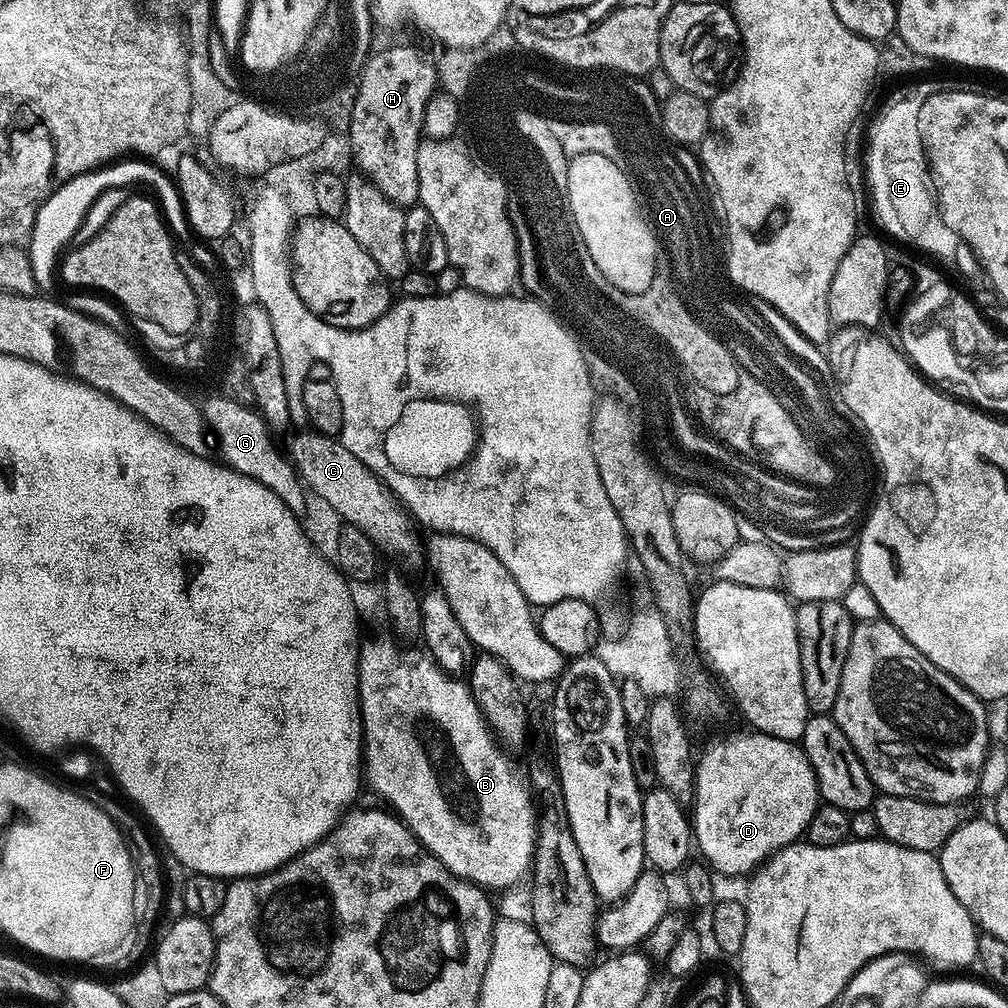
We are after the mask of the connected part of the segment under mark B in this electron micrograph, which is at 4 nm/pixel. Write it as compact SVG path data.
M372 644L361 647L360 650L360 721L364 727L364 753L366 778L372 782L372 788L385 800L387 807L399 816L407 828L418 837L424 849L434 854L456 876L468 880L471 884L478 884L485 890L503 890L511 888L520 875L531 869L536 855L536 813L534 800L529 789L516 778L511 768L506 764L501 747L494 741L494 737L484 722L484 715L472 696L472 690L467 683L448 675L439 664L431 659L423 658L417 664L407 664L400 657L400 652L392 644Z

